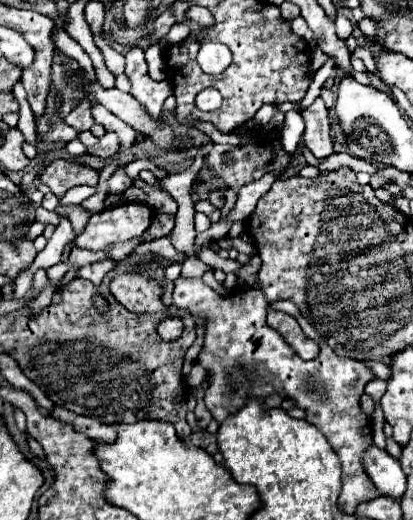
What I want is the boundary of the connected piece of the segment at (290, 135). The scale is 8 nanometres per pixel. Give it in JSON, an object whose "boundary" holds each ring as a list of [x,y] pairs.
{"boundary":[[[287,111],[285,113],[285,123],[283,123],[283,131],[281,131],[283,149],[285,149],[285,145],[289,145],[289,149],[297,151],[297,143],[301,139],[303,127],[305,127],[305,121],[303,121],[299,111]]]}

